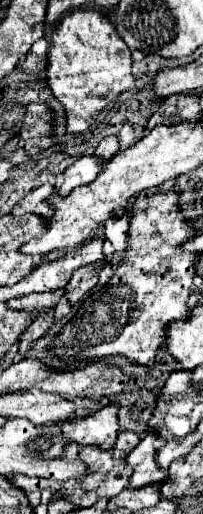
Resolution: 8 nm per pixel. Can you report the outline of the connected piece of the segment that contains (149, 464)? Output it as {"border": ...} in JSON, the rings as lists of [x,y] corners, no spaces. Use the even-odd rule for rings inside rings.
{"border":[[[148,433],[126,457],[128,465],[132,465],[134,473],[130,475],[130,487],[144,487],[148,483],[158,483],[164,481],[168,477],[168,473],[164,473],[162,469],[158,469],[156,461],[154,461],[154,433]]]}

